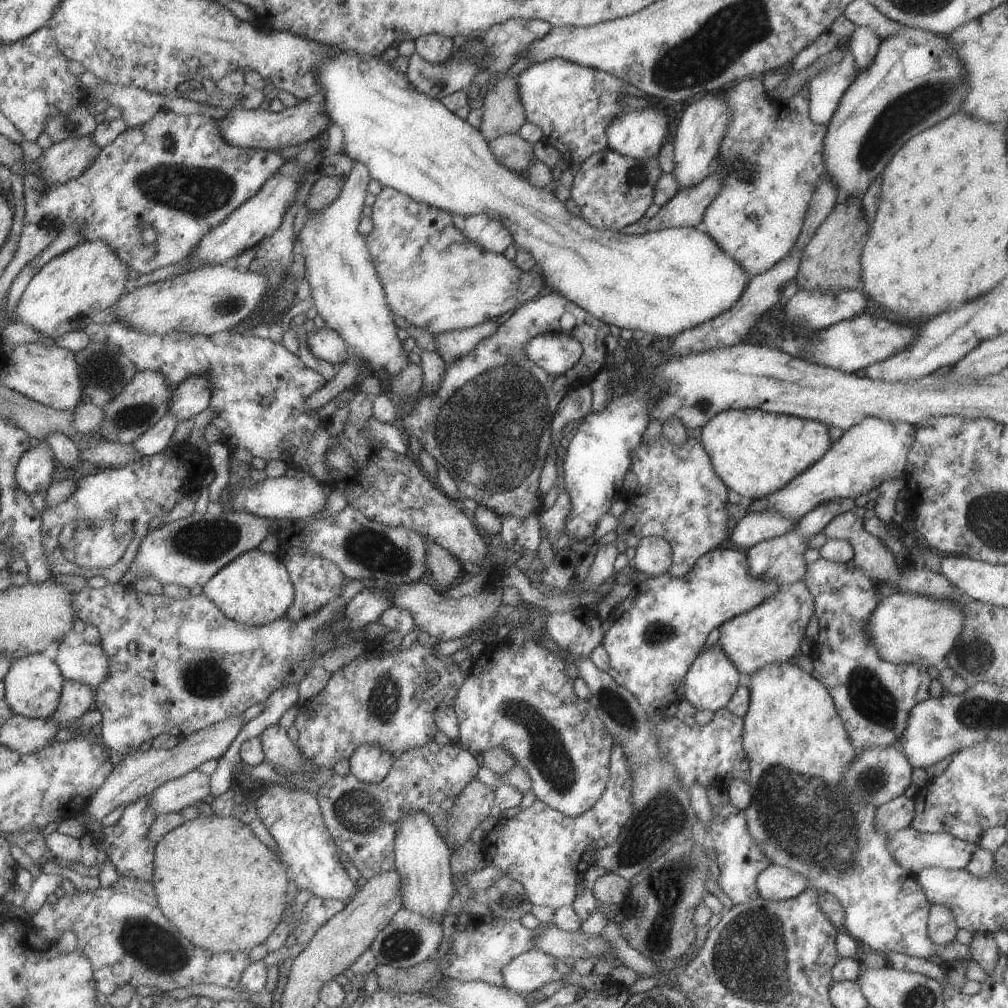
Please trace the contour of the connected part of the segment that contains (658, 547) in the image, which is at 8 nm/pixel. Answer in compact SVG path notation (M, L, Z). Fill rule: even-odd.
M655 535L640 537L635 547L632 572L636 576L656 577L668 572L672 562L671 547Z

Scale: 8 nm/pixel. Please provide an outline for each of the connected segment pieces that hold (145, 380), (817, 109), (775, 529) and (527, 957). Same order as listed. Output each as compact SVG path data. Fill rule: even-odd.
M150 370L137 371L131 382L101 407L104 415L95 433L102 436L101 440L110 443L132 443L168 412L171 397L172 390L161 373Z
M843 50L842 59L827 72L808 78L808 115L818 125L826 125L833 116L845 89L855 78L856 68L852 54Z
M770 510L747 513L739 521L732 523L725 545L747 552L754 544L783 534L795 523Z
M529 949L513 957L503 968L505 988L525 996L539 986L558 978L555 957L539 949Z

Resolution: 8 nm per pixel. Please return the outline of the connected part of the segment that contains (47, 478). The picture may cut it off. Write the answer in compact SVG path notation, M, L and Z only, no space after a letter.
M39 441L19 458L15 478L17 486L29 494L44 493L51 484L51 472L55 468L54 454L47 441Z

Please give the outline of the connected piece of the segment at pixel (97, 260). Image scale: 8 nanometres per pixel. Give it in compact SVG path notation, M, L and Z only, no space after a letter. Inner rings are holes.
M102 240L85 241L46 262L31 278L14 308L12 320L39 331L40 338L56 338L64 332L83 330L96 321L101 310L113 307L125 291L128 266Z

